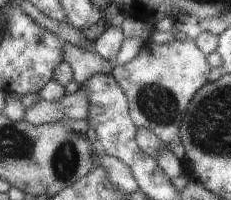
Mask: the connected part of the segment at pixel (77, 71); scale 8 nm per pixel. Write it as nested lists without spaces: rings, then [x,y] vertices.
[[[70,43],[63,48],[63,57],[64,61],[69,63],[72,72],[74,72],[73,81],[75,82],[83,82],[86,81],[86,79],[90,79],[94,69],[101,74],[111,75],[116,66],[110,63],[110,61],[99,57],[92,50],[87,51],[85,49],[80,49],[80,47]]]

